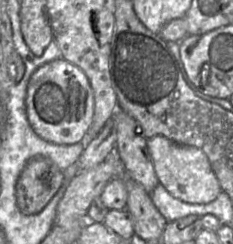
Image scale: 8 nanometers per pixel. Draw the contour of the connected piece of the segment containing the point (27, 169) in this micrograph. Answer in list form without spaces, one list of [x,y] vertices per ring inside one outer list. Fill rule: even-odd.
[[[34,157],[22,170],[16,184],[17,205],[26,215],[41,212],[65,181],[65,171],[45,157]]]

